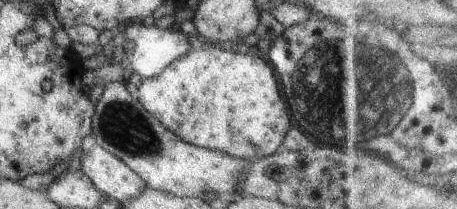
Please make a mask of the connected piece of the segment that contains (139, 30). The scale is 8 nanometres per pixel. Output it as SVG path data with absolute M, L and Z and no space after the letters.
M129 23L125 28L126 38L130 42L127 48L126 57L129 65L133 66L134 73L140 74L142 78L152 78L158 76L169 64L184 56L192 47L190 46L189 36L186 36L180 29L174 30L159 28L156 23L146 26L144 23Z

